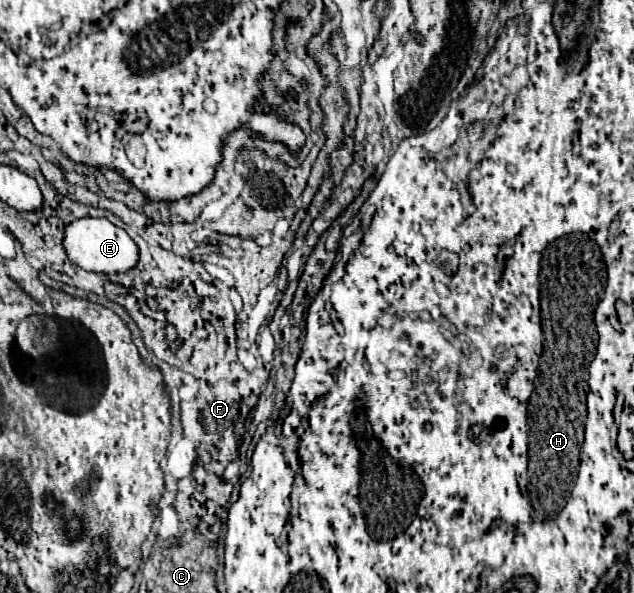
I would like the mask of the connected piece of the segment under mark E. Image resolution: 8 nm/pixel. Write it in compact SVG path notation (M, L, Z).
M79 218L73 220L71 224L65 226L65 238L63 238L63 248L65 254L71 262L81 266L83 270L89 272L103 272L103 274L113 274L113 272L127 272L137 264L137 244L127 236L125 230L113 226L107 218Z

